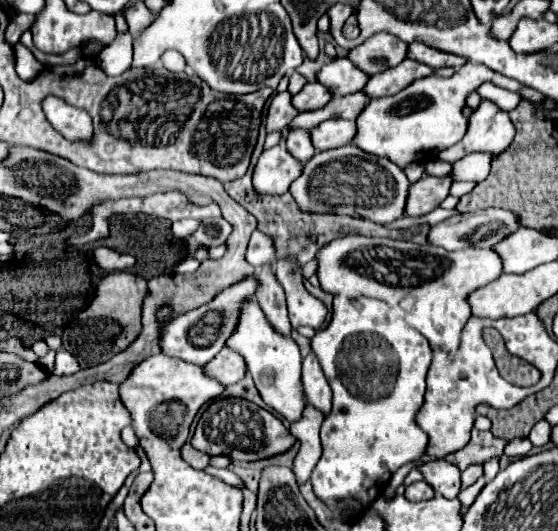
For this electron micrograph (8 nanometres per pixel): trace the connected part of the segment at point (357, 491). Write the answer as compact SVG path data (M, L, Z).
M344 295L334 297L332 319L328 327L316 331L310 347L334 393L332 413L320 431L322 457L310 483L328 507L334 509L336 499L344 499L362 513L398 467L424 455L428 435L416 425L416 413L424 403L432 349L426 337L394 315L384 301L366 299L364 307Z

